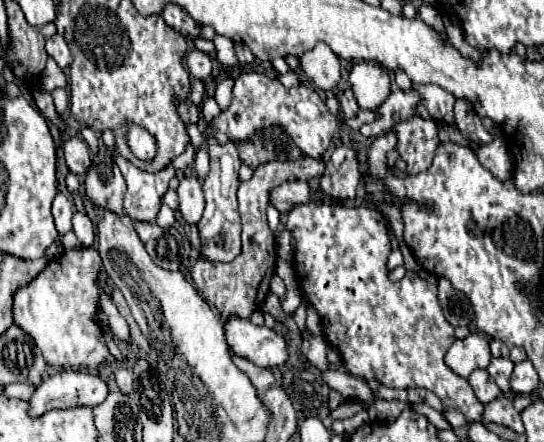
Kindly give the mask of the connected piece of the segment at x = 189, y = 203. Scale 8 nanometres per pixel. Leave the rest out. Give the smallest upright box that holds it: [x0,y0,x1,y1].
[177,176,205,224]

